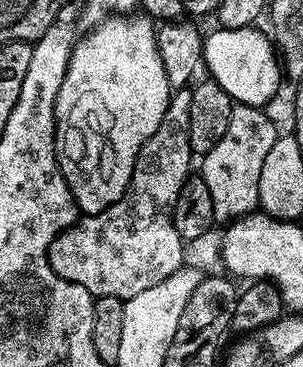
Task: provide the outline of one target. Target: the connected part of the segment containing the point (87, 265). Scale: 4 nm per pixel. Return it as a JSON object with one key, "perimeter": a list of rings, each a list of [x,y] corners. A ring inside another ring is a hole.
{"perimeter":[[[177,89],[169,96],[168,110],[162,115],[162,123],[158,123],[158,131],[146,139],[138,159],[134,163],[132,182],[128,184],[128,192],[118,203],[114,203],[106,211],[81,216],[76,224],[60,233],[52,240],[48,249],[50,267],[62,279],[74,283],[78,287],[86,287],[93,298],[108,296],[123,301],[135,297],[150,287],[162,283],[162,279],[170,279],[174,271],[184,264],[185,242],[180,240],[178,231],[174,231],[174,203],[178,203],[178,191],[188,182],[193,172],[194,154],[188,142],[190,127],[190,99],[192,89]]]}

